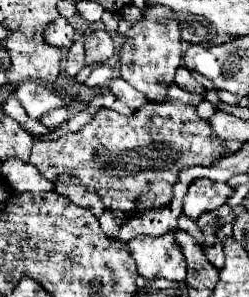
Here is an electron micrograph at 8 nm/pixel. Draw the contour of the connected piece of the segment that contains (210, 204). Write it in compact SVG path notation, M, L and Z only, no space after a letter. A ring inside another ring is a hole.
M199 178L189 186L189 192L183 202L183 214L197 220L201 214L217 210L233 194L229 184L219 184L207 178Z

